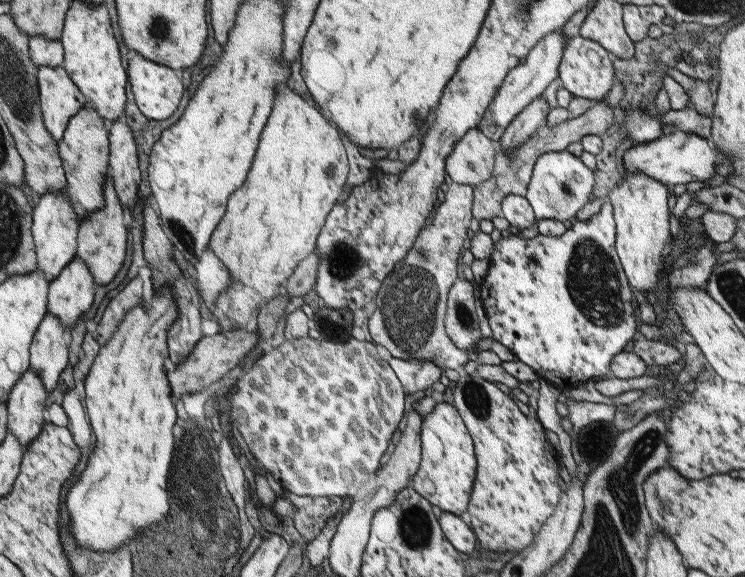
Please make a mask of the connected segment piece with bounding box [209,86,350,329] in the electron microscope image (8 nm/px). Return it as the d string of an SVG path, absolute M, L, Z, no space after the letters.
M284 86L284 89L276 94L276 98L274 98L275 104L268 117L266 126L260 135L260 142L254 160L252 161L252 166L248 171L246 182L238 188L237 192L233 192L229 196L224 218L222 218L220 224L216 227L216 231L212 233L212 237L210 238L209 248L225 263L226 268L230 271L231 278L229 288L224 290L216 299L216 302L212 304L211 312L217 318L218 322L220 318L228 318L235 328L247 329L252 327L262 305L267 304L271 299L280 294L280 286L284 286L284 284L288 282L298 263L302 262L302 260L316 250L316 238L318 238L318 234L320 234L320 230L322 230L322 224L324 224L326 216L330 214L332 206L336 204L336 198L341 196L342 188L344 188L346 178L348 178L348 172L350 172L348 160L346 160L346 150L344 150L342 138L340 138L340 131L328 121L325 115L317 109L315 104L312 104L312 100L308 102L308 100L300 98L298 94L286 92L286 90L290 90L288 86Z

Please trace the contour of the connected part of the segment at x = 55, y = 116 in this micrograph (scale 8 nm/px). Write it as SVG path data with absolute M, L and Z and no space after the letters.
M41 66L39 74L45 121L54 138L62 141L73 118L88 104L70 71L64 66Z

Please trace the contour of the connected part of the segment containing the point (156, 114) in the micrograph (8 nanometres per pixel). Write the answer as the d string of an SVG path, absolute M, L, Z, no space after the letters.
M138 53L131 57L130 78L133 78L132 90L138 108L152 120L170 118L184 94L184 84L176 76L176 70Z

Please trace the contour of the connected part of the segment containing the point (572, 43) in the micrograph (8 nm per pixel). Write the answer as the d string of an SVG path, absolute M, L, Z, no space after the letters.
M580 36L570 38L559 66L561 86L573 97L586 98L594 102L603 100L614 84L614 68L612 68L610 53L599 42Z

